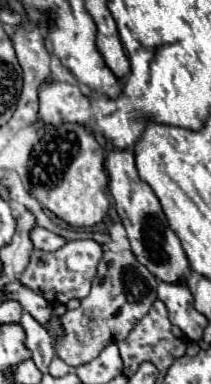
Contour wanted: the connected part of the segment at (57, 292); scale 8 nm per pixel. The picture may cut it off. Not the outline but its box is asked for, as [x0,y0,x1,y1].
[20,241,102,305]

